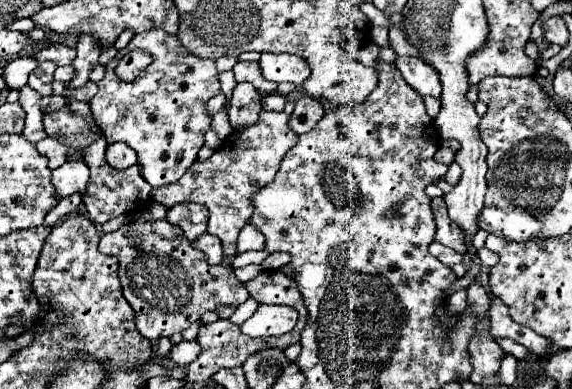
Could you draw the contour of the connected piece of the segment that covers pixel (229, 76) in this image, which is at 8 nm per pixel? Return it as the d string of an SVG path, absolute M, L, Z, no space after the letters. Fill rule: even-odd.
M227 71L227 73L223 73L223 75L219 75L219 82L221 87L221 93L225 95L225 107L231 107L231 99L233 89L235 89L235 78L233 71Z

